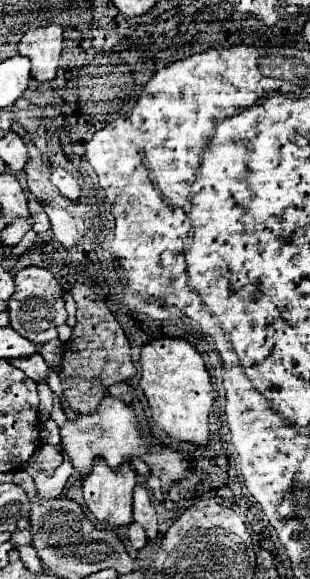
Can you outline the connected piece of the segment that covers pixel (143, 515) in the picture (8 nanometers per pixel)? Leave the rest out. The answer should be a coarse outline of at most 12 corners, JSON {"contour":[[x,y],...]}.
{"contour":[[134,488],[134,520],[156,540],[158,516],[148,490]]}

